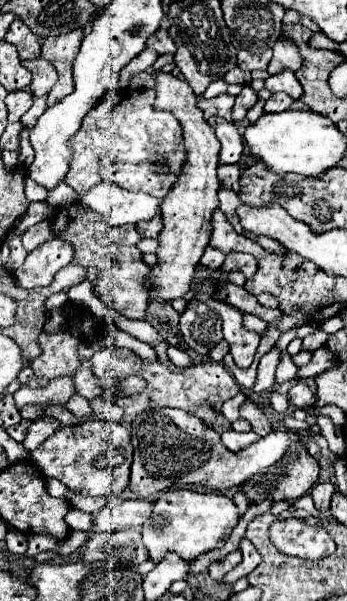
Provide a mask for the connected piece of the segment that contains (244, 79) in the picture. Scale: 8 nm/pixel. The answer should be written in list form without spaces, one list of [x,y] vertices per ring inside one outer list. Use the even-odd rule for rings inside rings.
[[[235,67],[225,75],[225,81],[233,83],[233,85],[249,85],[251,83],[251,73],[249,71],[241,71],[239,67]]]

